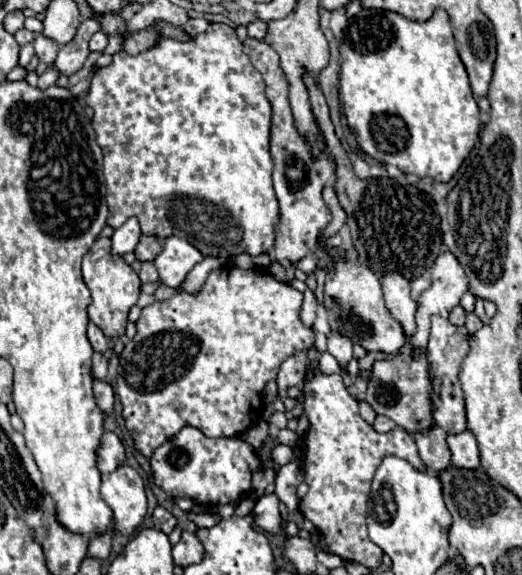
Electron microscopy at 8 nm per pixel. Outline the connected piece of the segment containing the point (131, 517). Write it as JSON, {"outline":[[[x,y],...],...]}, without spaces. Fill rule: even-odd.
{"outline":[[[118,467],[102,481],[102,499],[114,513],[114,529],[134,535],[146,517],[146,493],[140,475],[132,467]]]}

